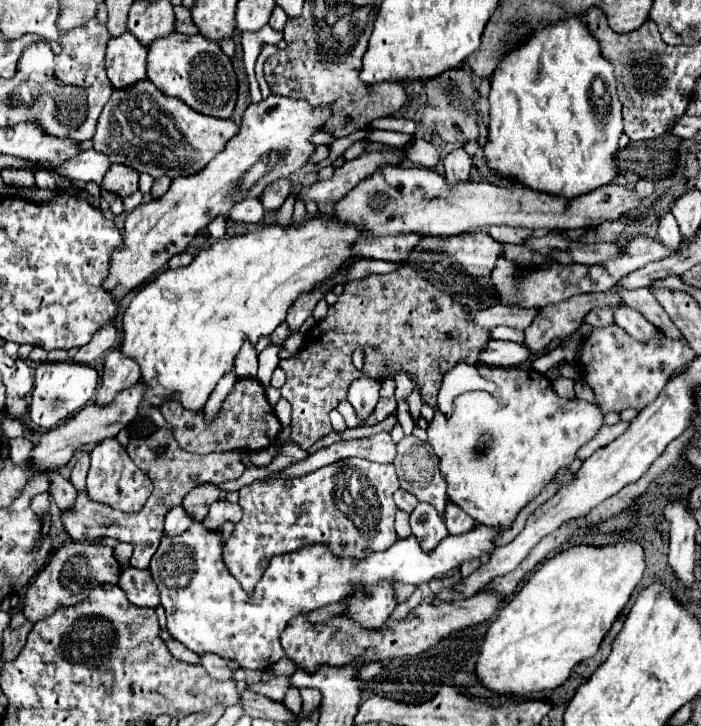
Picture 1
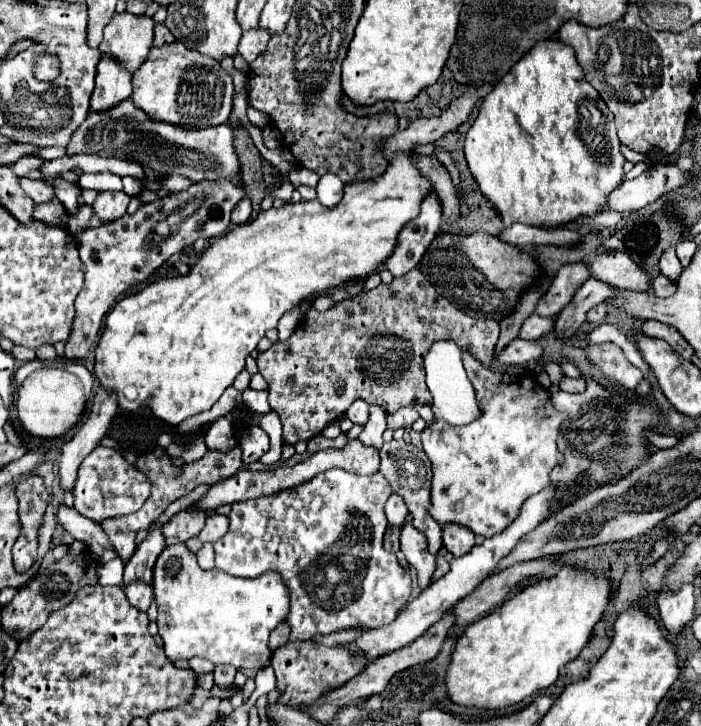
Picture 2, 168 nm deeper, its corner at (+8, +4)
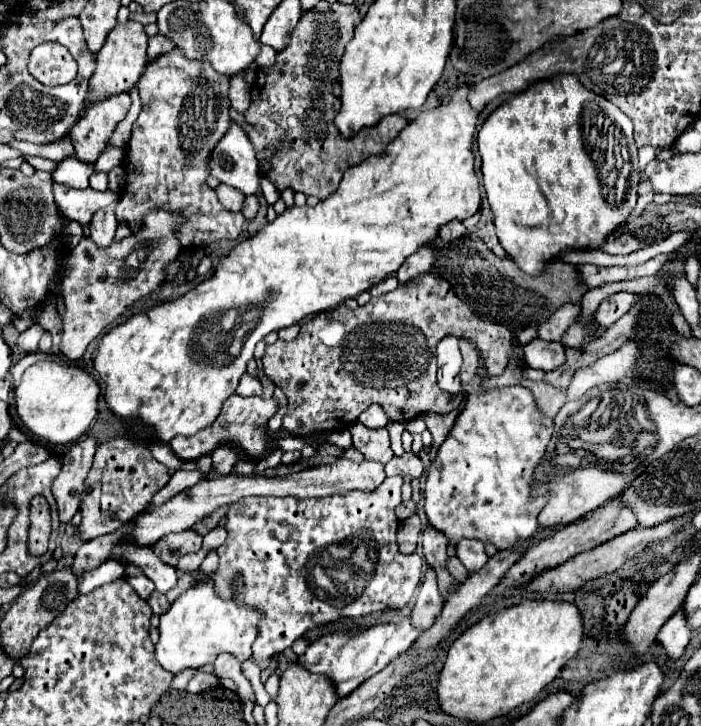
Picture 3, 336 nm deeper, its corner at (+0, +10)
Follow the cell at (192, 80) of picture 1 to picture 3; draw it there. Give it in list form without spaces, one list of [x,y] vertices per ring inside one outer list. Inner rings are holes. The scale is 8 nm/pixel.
[[[175,48],[169,54],[159,56],[155,62],[151,62],[141,80],[139,80],[139,96],[143,100],[143,112],[133,124],[131,140],[125,146],[125,158],[123,158],[123,170],[125,170],[125,182],[121,188],[121,200],[115,208],[117,222],[125,222],[135,234],[135,230],[143,228],[143,218],[151,210],[167,210],[167,212],[181,212],[183,216],[173,222],[173,228],[179,232],[179,240],[183,248],[187,246],[211,246],[217,240],[237,240],[241,236],[245,218],[241,212],[229,212],[225,210],[215,190],[205,186],[205,178],[209,176],[209,156],[217,142],[223,138],[223,134],[231,126],[229,118],[229,78],[219,76],[207,62],[189,62],[183,58],[183,54]]]

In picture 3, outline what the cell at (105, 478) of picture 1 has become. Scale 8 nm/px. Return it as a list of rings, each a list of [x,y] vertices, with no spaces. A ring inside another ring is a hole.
[[[115,438],[97,446],[93,468],[85,478],[85,490],[81,494],[81,526],[79,534],[85,542],[111,534],[123,524],[131,522],[137,514],[145,512],[153,500],[153,496],[169,482],[169,468],[159,464],[149,448],[135,444],[127,438]]]

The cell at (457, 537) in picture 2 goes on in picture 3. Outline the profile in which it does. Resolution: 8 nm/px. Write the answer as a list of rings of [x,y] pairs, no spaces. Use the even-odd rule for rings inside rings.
[[[461,540],[457,544],[457,558],[471,574],[479,572],[489,560],[489,556],[485,554],[485,546],[479,544],[479,540]]]

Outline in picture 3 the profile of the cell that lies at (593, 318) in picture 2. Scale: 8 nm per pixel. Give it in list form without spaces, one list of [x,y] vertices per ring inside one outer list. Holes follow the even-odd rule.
[[[617,292],[603,300],[597,310],[597,320],[603,328],[609,328],[613,322],[617,322],[623,314],[627,314],[635,304],[635,294],[631,292]]]

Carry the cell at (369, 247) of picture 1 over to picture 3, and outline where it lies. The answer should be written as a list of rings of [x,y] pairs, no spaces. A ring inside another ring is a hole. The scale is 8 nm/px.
[[[421,248],[419,252],[415,252],[415,256],[409,256],[397,272],[399,284],[407,284],[409,280],[415,280],[417,276],[427,274],[431,270],[431,260],[433,258],[435,256],[433,256],[431,248]]]

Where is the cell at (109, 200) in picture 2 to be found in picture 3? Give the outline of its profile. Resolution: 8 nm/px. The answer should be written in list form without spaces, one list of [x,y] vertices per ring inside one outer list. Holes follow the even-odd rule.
[[[113,208],[95,212],[89,228],[91,228],[89,236],[97,244],[97,248],[107,248],[113,242],[113,236],[115,236],[115,230],[117,230]]]

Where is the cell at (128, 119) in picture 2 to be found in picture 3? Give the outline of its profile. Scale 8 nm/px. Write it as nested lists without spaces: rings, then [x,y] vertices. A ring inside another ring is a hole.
[[[231,124],[223,140],[215,146],[209,170],[211,176],[241,190],[245,196],[257,194],[259,190],[259,164],[255,160],[255,150],[237,124]]]

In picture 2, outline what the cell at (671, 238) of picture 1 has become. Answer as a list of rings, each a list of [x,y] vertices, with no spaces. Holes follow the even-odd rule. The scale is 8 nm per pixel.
[[[669,246],[665,248],[665,252],[661,254],[661,262],[659,262],[659,268],[661,268],[661,274],[665,274],[669,280],[677,280],[679,274],[681,274],[681,264],[679,264],[679,258],[675,254],[675,246]]]

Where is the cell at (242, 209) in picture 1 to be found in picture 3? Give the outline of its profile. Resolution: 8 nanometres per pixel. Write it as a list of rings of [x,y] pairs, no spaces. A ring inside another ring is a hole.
[[[247,196],[245,198],[245,204],[243,204],[243,216],[247,218],[247,220],[251,220],[251,218],[255,218],[255,214],[257,214],[257,210],[259,210],[259,200],[257,200],[257,196]]]

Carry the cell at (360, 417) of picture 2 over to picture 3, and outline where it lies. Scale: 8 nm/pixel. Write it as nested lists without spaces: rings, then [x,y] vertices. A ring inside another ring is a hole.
[[[371,404],[371,408],[367,408],[367,410],[359,416],[359,422],[361,422],[363,426],[367,426],[367,428],[377,430],[377,428],[385,428],[389,420],[387,420],[385,412],[383,412],[377,404]]]

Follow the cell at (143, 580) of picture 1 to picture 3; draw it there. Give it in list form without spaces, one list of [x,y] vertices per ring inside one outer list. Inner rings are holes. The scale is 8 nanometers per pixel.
[[[153,592],[151,598],[149,598],[149,606],[151,606],[153,614],[159,614],[159,616],[161,616],[161,614],[165,614],[165,612],[169,610],[169,600],[167,600],[165,594]]]

